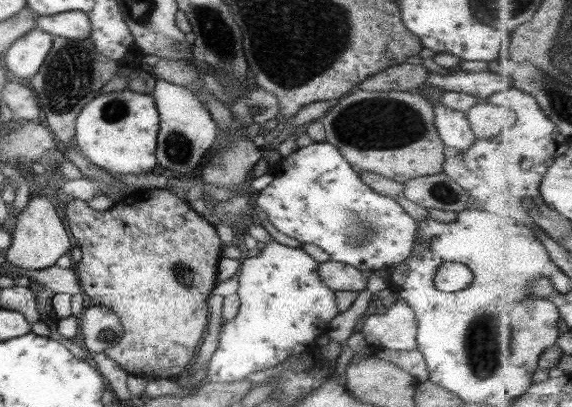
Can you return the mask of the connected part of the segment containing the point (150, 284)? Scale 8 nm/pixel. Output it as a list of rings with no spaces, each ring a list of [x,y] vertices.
[[[146,188],[135,190],[128,196],[124,196],[120,203],[112,205],[104,212],[96,212],[90,209],[86,202],[72,199],[65,206],[66,220],[68,221],[68,230],[74,238],[74,244],[80,249],[80,260],[76,263],[74,272],[77,274],[81,294],[90,297],[90,305],[98,305],[107,308],[114,313],[123,327],[123,335],[117,344],[110,345],[102,351],[110,360],[113,360],[118,366],[125,370],[127,374],[142,375],[146,378],[174,378],[183,370],[188,368],[190,360],[194,360],[194,354],[197,352],[199,343],[201,342],[202,332],[207,326],[207,303],[210,292],[215,288],[215,272],[217,262],[220,258],[219,244],[220,239],[215,228],[210,225],[202,216],[194,212],[188,204],[184,204],[180,199],[176,198],[172,192],[167,192],[158,188]]]

